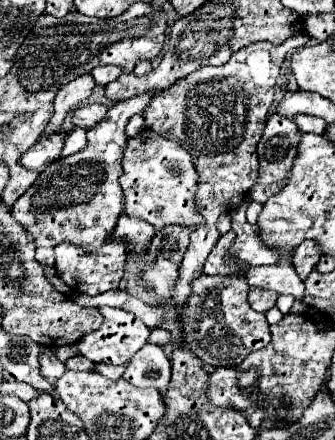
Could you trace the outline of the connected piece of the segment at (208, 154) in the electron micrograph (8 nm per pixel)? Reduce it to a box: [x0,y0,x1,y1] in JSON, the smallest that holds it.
[143,35,297,315]

